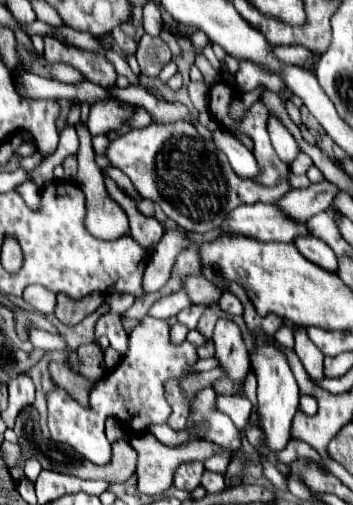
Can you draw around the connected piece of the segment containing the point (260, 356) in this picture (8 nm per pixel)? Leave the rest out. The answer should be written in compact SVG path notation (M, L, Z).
M270 341L266 347L256 347L250 355L250 361L258 377L258 427L264 431L264 443L268 451L278 453L290 441L290 425L298 409L298 385L284 353L274 347L274 341Z

